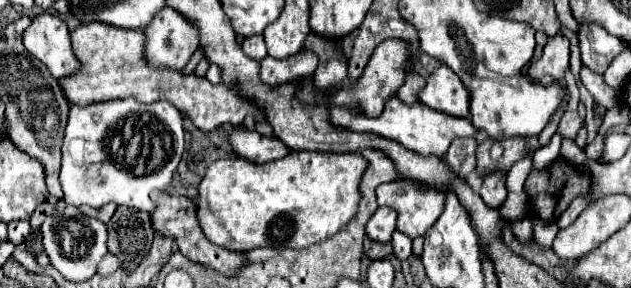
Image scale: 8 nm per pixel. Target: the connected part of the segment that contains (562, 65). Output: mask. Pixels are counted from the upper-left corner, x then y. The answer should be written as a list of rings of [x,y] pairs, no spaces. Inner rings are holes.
[[[564,35],[550,37],[544,53],[538,61],[532,63],[530,67],[530,77],[534,81],[540,81],[544,75],[550,75],[554,79],[562,79],[566,69],[568,69],[568,59],[570,59],[570,43]]]

